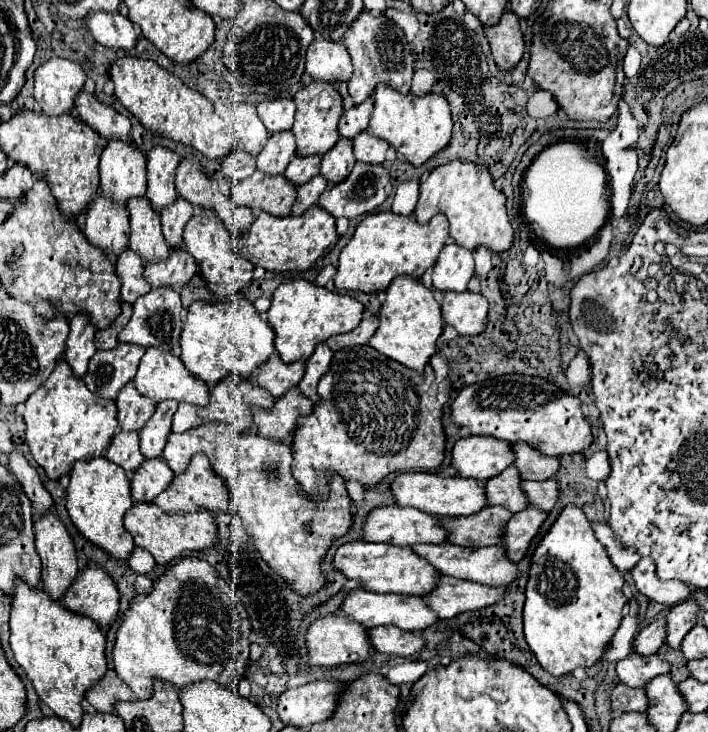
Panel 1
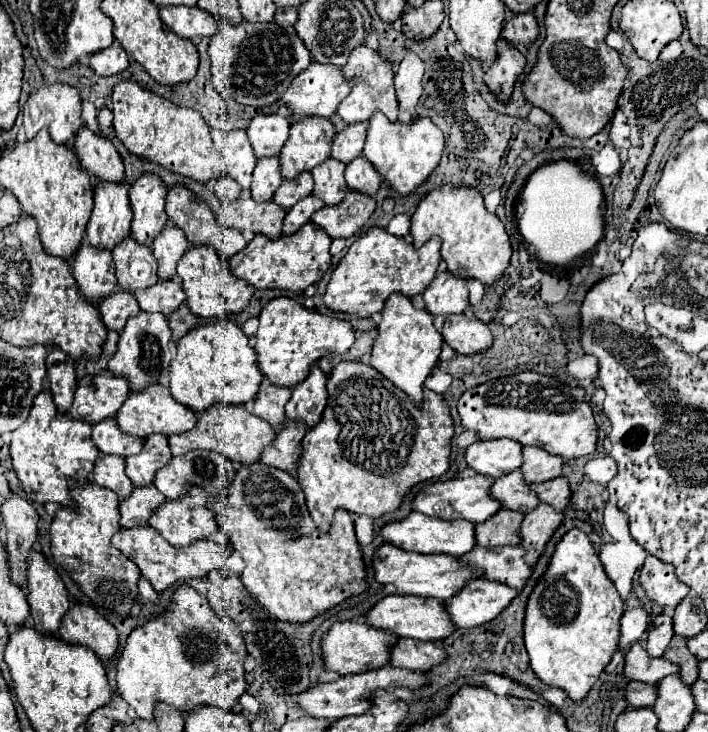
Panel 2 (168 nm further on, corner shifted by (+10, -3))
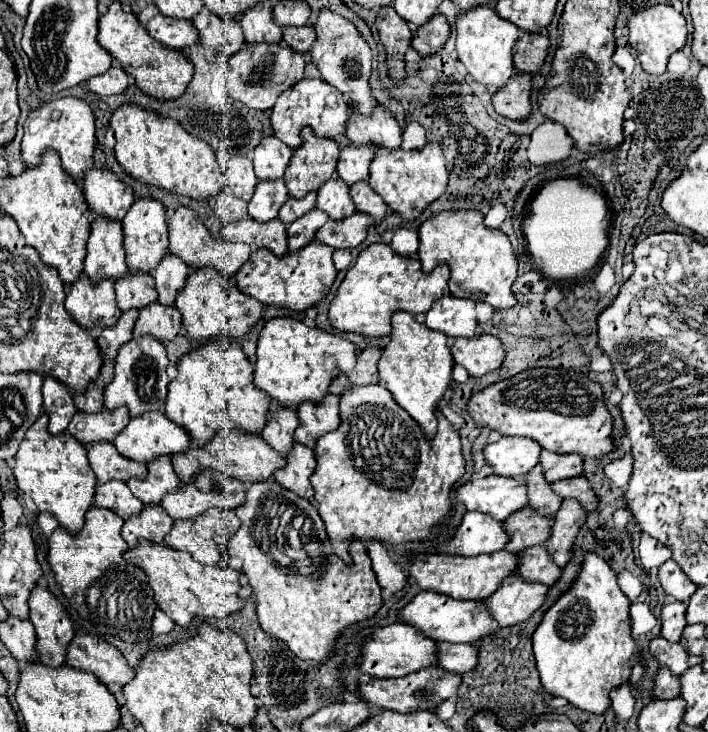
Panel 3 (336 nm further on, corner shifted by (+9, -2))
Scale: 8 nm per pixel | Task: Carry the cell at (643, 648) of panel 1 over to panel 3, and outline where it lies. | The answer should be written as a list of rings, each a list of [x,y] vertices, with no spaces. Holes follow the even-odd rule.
[[[671,601],[663,607],[661,611],[661,635],[671,641],[677,643],[681,639],[683,627],[687,627],[687,619],[685,619],[685,611],[687,611],[687,603],[683,601]]]

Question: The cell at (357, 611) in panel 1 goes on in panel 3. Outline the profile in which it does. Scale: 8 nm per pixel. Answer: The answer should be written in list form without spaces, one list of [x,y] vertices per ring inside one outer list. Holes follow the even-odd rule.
[[[421,591],[403,611],[401,619],[405,623],[411,623],[413,627],[421,629],[427,637],[435,641],[451,641],[451,643],[477,643],[477,641],[461,641],[461,639],[483,639],[501,627],[495,625],[495,619],[487,611],[487,605],[483,601],[461,601],[451,599],[447,595],[435,593],[435,591]]]

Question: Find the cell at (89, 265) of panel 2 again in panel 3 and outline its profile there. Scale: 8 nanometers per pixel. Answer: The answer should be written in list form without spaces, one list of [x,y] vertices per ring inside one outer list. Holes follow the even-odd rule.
[[[81,275],[73,285],[69,285],[65,309],[89,331],[99,331],[99,327],[111,327],[117,323],[121,311],[115,301],[115,291],[111,281],[101,281],[99,285],[91,285],[87,275]]]

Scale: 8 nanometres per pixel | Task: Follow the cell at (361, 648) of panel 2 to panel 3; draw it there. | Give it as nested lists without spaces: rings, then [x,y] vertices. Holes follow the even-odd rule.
[[[393,623],[375,631],[367,639],[363,645],[363,661],[359,665],[359,671],[371,677],[403,677],[433,665],[437,665],[437,641],[429,639],[409,623]]]

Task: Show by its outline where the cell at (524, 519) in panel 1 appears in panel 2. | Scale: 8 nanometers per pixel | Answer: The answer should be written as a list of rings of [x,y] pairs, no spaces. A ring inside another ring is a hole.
[[[538,504],[538,508],[534,508],[524,516],[522,528],[518,532],[520,532],[520,546],[526,552],[524,554],[526,564],[532,566],[538,562],[538,556],[542,554],[544,544],[548,542],[552,532],[558,528],[562,518],[564,516],[554,512],[554,508],[550,508],[548,504]]]

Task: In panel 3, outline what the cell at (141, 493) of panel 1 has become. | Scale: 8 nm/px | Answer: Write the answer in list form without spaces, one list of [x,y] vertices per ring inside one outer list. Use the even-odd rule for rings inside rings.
[[[147,505],[139,515],[125,521],[121,535],[129,547],[139,545],[139,539],[145,539],[149,543],[163,543],[171,527],[173,519],[163,511],[161,505]]]

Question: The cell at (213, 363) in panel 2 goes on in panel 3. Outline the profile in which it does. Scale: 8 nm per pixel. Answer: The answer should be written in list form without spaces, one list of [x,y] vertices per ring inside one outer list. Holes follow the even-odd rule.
[[[215,339],[209,345],[187,353],[177,365],[177,377],[169,383],[165,415],[183,427],[193,445],[207,445],[217,431],[241,429],[261,433],[267,423],[269,399],[253,385],[253,365],[243,355],[239,343]]]

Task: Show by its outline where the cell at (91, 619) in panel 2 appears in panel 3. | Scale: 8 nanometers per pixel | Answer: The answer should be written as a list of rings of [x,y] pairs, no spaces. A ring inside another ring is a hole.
[[[79,633],[69,643],[67,665],[93,673],[105,685],[117,683],[123,687],[133,679],[133,669],[125,657],[113,645],[89,633]]]

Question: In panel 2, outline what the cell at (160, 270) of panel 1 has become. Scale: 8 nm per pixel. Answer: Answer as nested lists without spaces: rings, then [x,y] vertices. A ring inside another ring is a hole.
[[[158,280],[154,286],[144,288],[142,292],[134,292],[138,298],[138,304],[146,312],[164,312],[170,314],[174,312],[184,300],[186,294],[182,290],[180,280]]]

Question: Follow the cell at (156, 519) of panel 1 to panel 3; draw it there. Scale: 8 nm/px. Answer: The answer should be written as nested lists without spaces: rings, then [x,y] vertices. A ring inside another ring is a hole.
[[[139,543],[139,547],[133,547],[125,553],[125,559],[129,563],[135,563],[141,567],[147,577],[149,585],[155,593],[155,601],[161,611],[167,613],[167,617],[181,625],[189,627],[195,617],[199,619],[225,619],[233,615],[235,611],[243,609],[243,599],[237,595],[241,585],[237,581],[237,571],[229,567],[207,567],[197,563],[189,553],[175,551],[167,545],[153,545],[153,543]]]

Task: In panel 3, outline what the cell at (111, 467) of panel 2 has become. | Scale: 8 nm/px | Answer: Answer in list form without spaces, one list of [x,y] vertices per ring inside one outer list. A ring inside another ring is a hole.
[[[109,481],[97,485],[93,507],[115,511],[121,519],[127,521],[131,515],[137,515],[143,509],[143,503],[135,499],[135,495],[129,491],[129,487],[123,481]]]

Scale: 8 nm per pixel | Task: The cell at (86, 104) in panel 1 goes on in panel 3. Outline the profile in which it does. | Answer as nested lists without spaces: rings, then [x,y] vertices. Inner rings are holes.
[[[93,167],[83,181],[83,193],[89,209],[101,219],[123,219],[131,203],[135,201],[131,187],[121,183],[111,171],[99,171]]]

